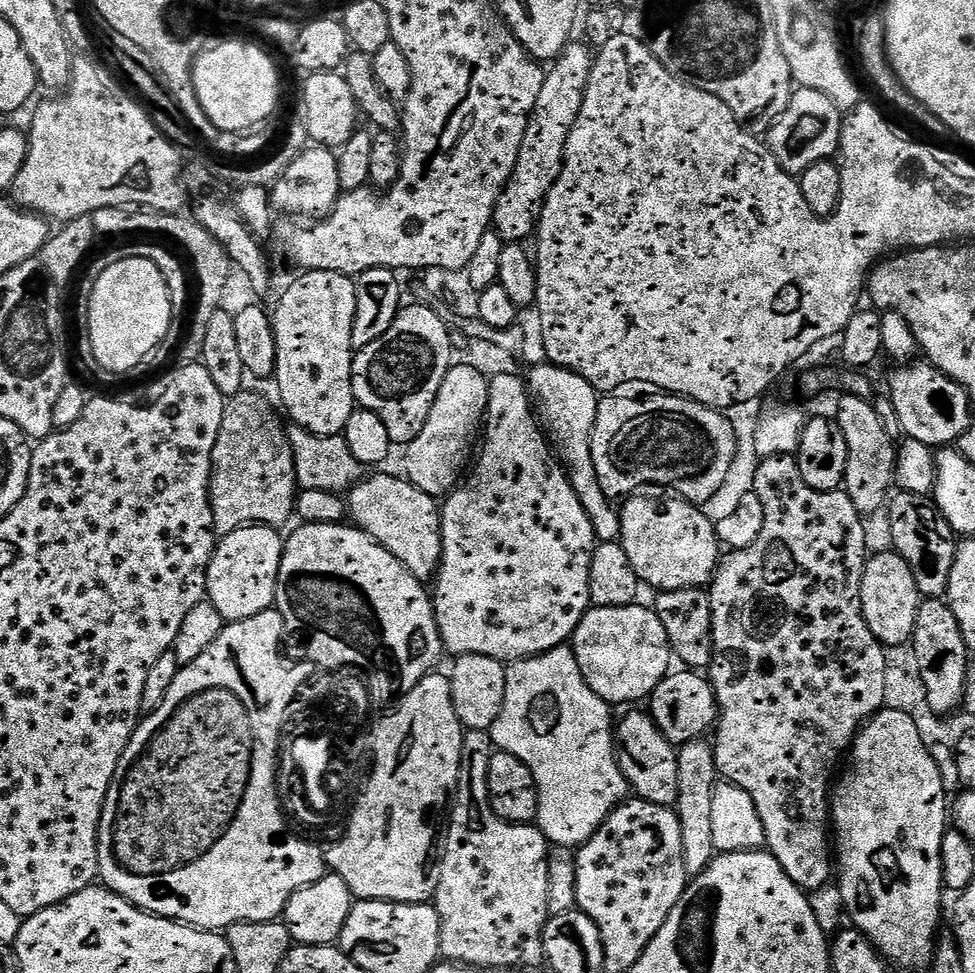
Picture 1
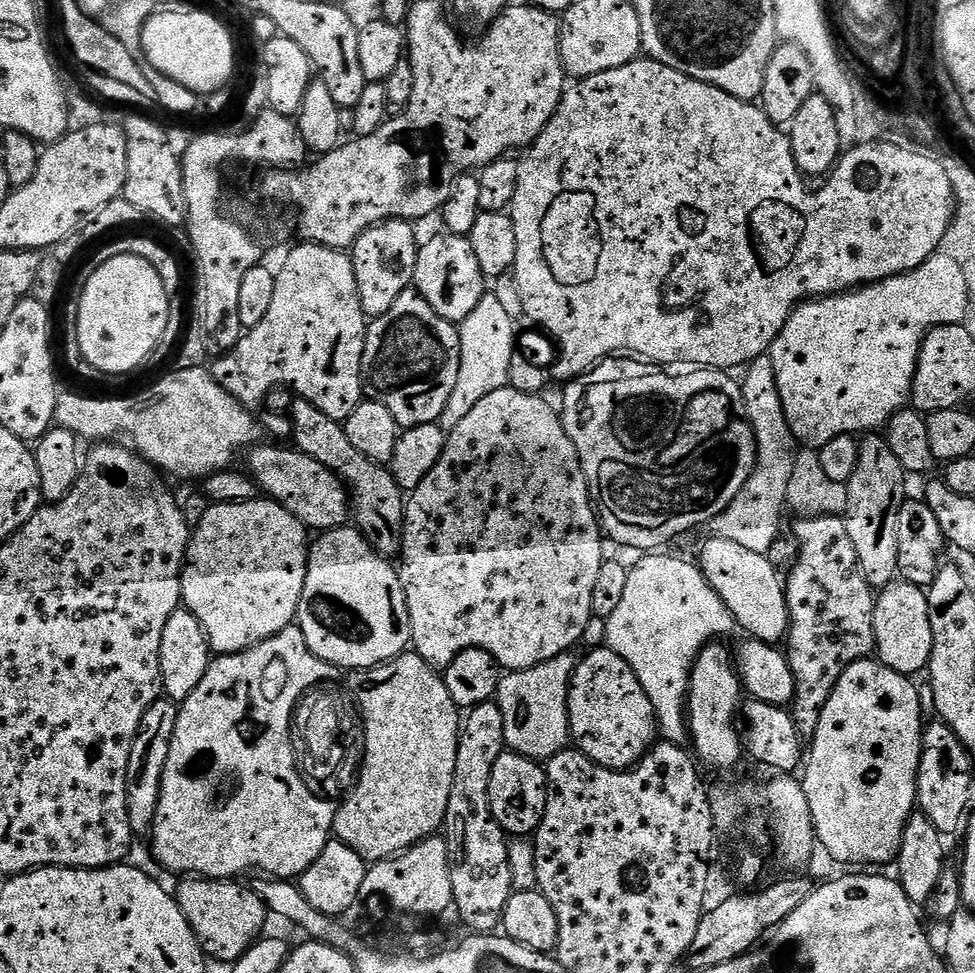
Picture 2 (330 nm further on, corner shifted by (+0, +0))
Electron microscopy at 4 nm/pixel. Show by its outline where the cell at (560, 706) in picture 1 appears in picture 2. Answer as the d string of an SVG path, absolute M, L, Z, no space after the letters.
M558 655L533 668L501 675L494 700L502 710L504 743L511 751L537 762L547 762L569 747L568 681L574 667L570 657Z

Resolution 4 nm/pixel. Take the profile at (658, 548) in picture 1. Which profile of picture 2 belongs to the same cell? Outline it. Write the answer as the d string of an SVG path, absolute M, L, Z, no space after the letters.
M726 538L705 539L703 543L700 548L698 567L718 594L718 598L726 604L730 614L736 619L737 625L741 629L745 628L748 631L745 633L753 640L764 640L768 644L779 643L787 635L788 607L785 604L783 579L776 572L777 565L768 556L754 554L754 550L745 550L735 542L726 542Z

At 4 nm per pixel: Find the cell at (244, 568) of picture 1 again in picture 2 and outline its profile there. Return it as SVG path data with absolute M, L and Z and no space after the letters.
M257 498L241 504L212 504L208 507L204 517L194 525L190 532L188 554L184 557L184 570L180 573L180 598L183 607L188 608L190 614L194 614L194 618L198 618L202 630L208 635L208 644L213 653L229 656L235 652L245 652L247 648L252 648L263 640L276 636L295 621L298 602L302 598L302 586L306 582L309 547L309 533L304 525L298 522L298 518L294 518L294 514L287 512L282 505L275 504L267 498Z

